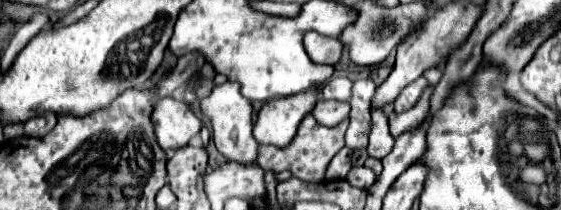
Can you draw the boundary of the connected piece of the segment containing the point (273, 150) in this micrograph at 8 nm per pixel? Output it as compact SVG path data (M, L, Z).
M307 114L293 138L291 144L287 144L285 148L277 148L277 146L259 146L259 166L267 172L279 174L279 172L289 172L305 182L323 182L325 180L325 172L329 162L333 160L333 156L345 146L345 130L349 126L349 120L341 122L335 128L327 128L327 126L313 126L313 116Z

